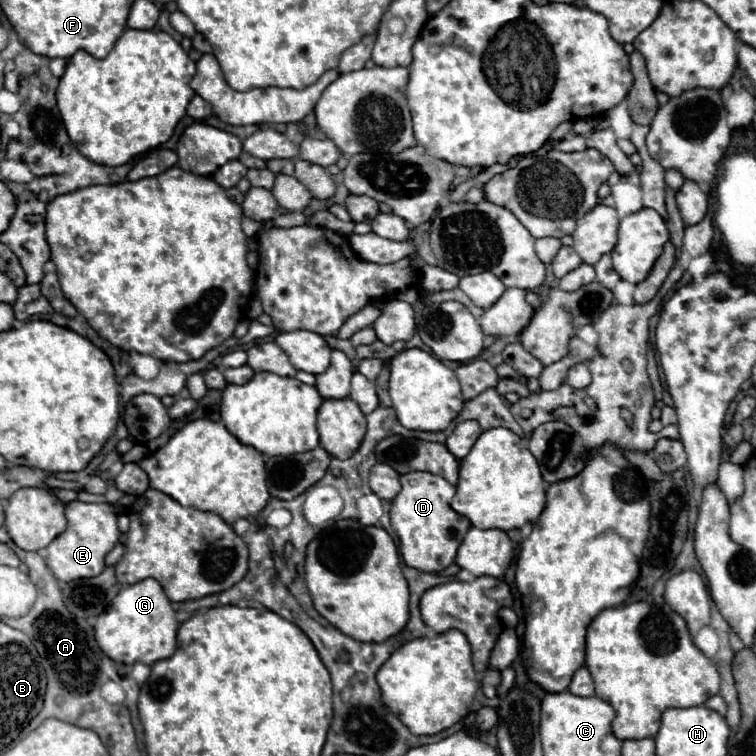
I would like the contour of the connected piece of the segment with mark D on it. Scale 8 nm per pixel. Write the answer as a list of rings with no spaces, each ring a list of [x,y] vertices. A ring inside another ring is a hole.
[[[408,472],[400,476],[402,490],[392,500],[390,522],[400,538],[400,554],[404,562],[422,572],[442,572],[456,560],[456,550],[470,530],[468,518],[450,508],[456,488],[444,478],[428,472]]]

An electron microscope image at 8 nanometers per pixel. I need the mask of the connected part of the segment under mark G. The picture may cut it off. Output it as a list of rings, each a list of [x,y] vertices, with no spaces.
[[[146,578],[120,590],[110,608],[96,618],[94,636],[102,652],[120,664],[154,664],[170,658],[176,650],[178,622],[174,620],[174,608],[166,598],[162,586],[154,578]]]

